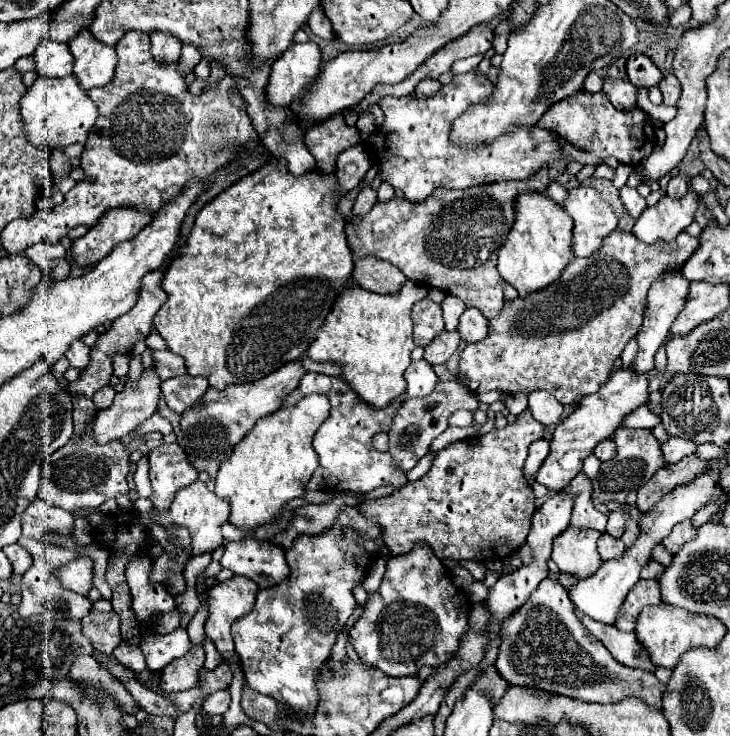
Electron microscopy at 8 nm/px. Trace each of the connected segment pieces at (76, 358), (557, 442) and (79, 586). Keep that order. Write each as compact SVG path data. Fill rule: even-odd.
M78 340L70 346L70 350L66 352L66 358L70 360L70 366L82 370L82 368L86 368L88 358L90 358L90 346L86 346L82 340Z
M624 368L616 372L614 376L610 376L610 380L596 394L584 396L578 402L576 410L556 426L550 454L546 456L546 460L536 472L538 484L544 484L548 490L554 490L554 492L564 490L570 484L570 480L576 478L576 474L582 470L584 458L592 454L598 440L608 438L620 426L622 418L628 412L632 412L634 408L646 402L648 402L648 376L646 374L634 374L630 368Z
M80 556L80 560L74 560L74 564L62 566L58 570L56 578L64 588L68 588L76 594L88 594L88 590L92 588L90 586L90 582L92 582L92 560Z

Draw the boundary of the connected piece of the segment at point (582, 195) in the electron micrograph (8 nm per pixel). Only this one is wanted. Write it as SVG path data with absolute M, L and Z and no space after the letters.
M574 188L564 206L574 220L574 256L594 254L602 238L616 230L618 218L614 210L600 198L594 188Z

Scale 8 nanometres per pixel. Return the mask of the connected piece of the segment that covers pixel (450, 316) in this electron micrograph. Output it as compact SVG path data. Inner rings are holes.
M446 294L444 302L442 302L442 312L444 312L442 316L444 316L444 322L446 322L446 330L456 330L458 318L462 316L464 310L466 310L466 306L460 298Z

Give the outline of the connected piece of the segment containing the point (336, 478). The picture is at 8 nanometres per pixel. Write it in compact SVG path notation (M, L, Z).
M308 372L298 388L286 396L282 407L293 406L302 399L306 394L312 392L322 392L330 398L330 416L328 420L320 426L320 430L314 436L314 450L320 460L320 468L314 472L310 482L306 484L306 490L324 490L324 484L336 484L336 490L356 490L356 492L368 492L380 486L394 486L402 488L408 480L404 472L398 472L394 468L394 462L384 454L376 452L370 444L372 436L380 430L388 432L390 422L398 410L398 404L402 402L400 398L394 398L386 408L374 408L362 400L358 400L356 392L342 380L340 376L326 376L326 374L312 374Z

